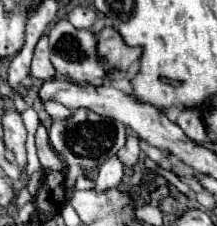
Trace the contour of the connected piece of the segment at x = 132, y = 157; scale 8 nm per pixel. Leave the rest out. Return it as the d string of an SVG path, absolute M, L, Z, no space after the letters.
M129 133L129 135L127 135L127 143L119 149L117 157L123 161L125 167L131 167L131 165L135 165L135 161L139 159L139 153L141 153L141 149L139 149L139 139L137 139L133 133Z

